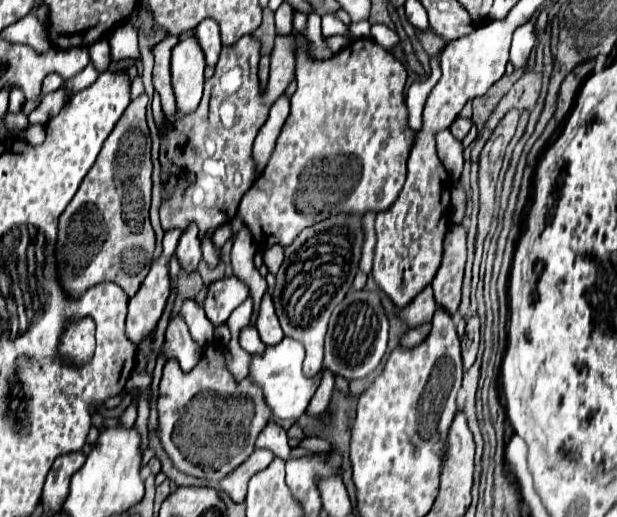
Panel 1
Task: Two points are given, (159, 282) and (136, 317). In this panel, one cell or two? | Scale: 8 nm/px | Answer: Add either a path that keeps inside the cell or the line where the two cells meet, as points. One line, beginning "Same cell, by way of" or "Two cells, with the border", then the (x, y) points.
Same cell, by way of (148, 297)

